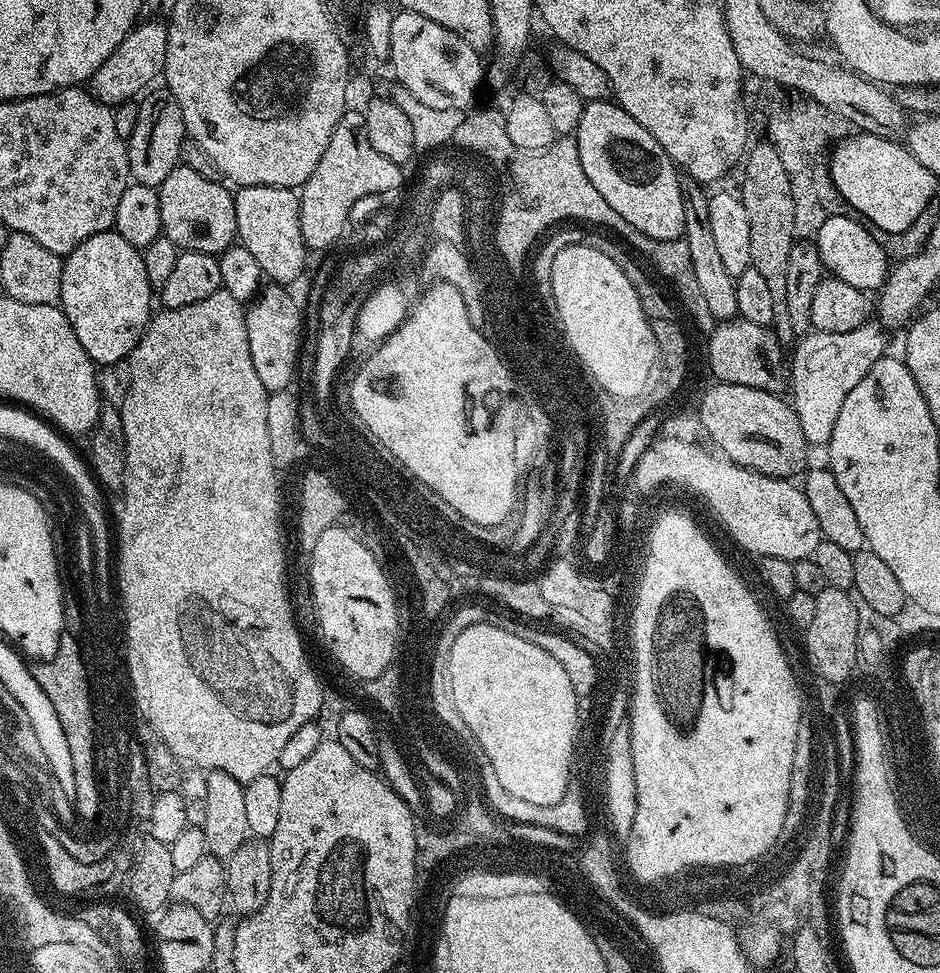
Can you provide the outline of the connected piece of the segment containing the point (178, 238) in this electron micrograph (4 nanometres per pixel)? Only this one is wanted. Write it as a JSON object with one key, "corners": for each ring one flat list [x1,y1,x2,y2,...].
{"corners":[[183,166,171,170,160,184,162,235,170,238,178,250,216,256,232,247,237,239,234,196,222,185,220,180,202,178,202,174]]}

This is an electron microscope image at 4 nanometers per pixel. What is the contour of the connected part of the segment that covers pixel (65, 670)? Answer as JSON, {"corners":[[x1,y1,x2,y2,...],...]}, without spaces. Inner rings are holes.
{"corners":[[60,636,58,654,49,660,33,663,31,670,38,686,46,690,46,698,50,698,50,706,54,706,58,714,58,722,62,722,62,731,66,734,68,744,72,744,72,764,76,764,76,792,80,792,80,812,93,815,96,812,96,784,92,784,92,720,88,720,88,692,84,692,84,672,80,672,80,660,76,660,76,644,72,644,68,636]]}

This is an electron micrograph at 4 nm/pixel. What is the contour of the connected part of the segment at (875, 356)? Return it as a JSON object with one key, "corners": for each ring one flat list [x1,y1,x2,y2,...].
{"corners":[[865,322,857,328,845,333,826,333,809,331,804,340,796,348,796,353,790,356,790,403,798,414,798,426,802,426,802,434,809,446,826,446,830,442,830,434,834,434,834,422,838,422,838,414,842,411,842,402,846,402,846,394,866,378,866,374,886,354,884,348,888,344,885,329,876,322]]}

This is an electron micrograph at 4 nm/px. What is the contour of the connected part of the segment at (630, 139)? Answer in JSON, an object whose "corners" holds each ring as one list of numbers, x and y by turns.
{"corners":[[611,99,590,101,574,133,582,170,592,177,594,190,608,197,610,207,626,216,650,238,679,240,684,235,682,176,662,150,658,138]]}

